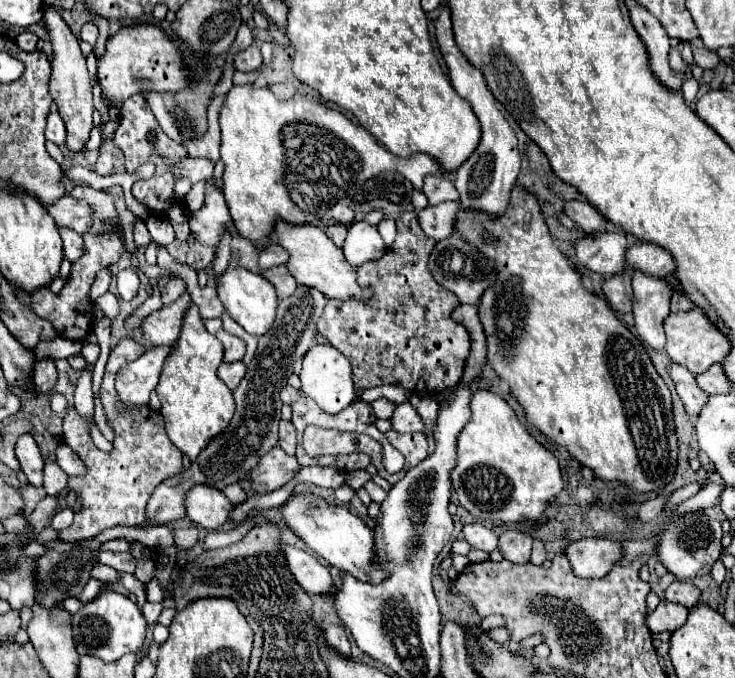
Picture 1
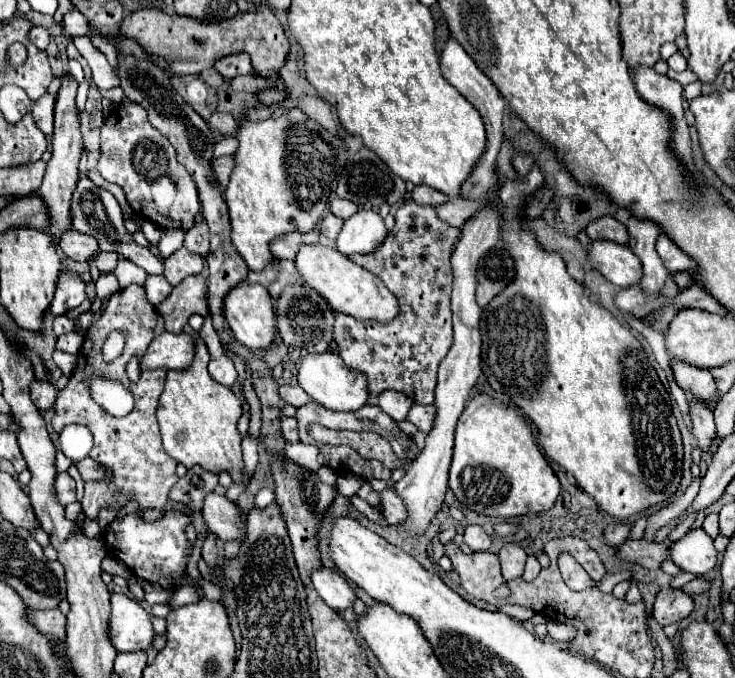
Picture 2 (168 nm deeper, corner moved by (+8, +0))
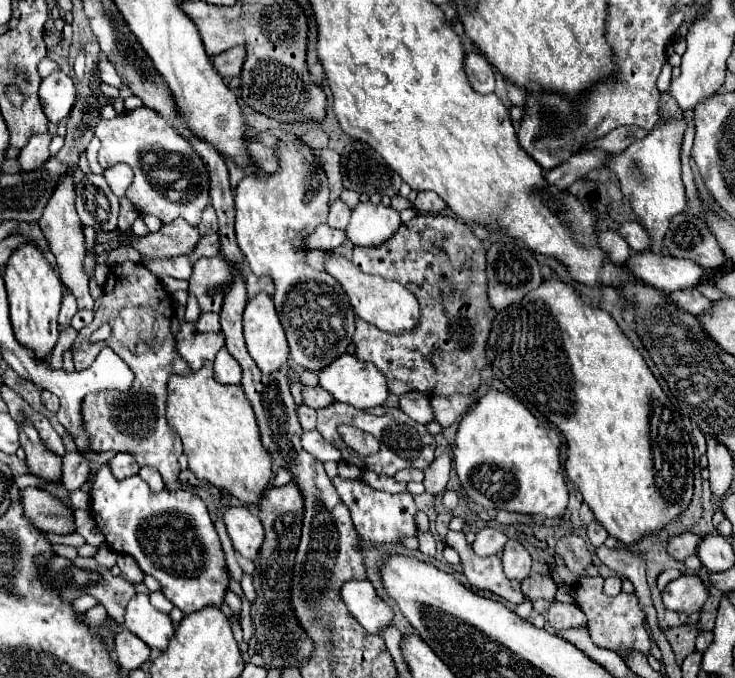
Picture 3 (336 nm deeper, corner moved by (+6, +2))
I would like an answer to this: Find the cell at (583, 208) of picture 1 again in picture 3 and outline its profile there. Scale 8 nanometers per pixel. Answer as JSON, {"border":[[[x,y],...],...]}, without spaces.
{"border":[[[625,223],[617,229],[625,241],[631,245],[631,249],[635,249],[637,253],[643,253],[643,251],[649,251],[649,235],[645,233],[643,225],[641,223]]]}

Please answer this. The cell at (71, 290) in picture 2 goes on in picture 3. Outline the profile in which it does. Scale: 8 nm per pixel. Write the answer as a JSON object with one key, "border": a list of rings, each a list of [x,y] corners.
{"border":[[[65,291],[63,303],[61,303],[61,313],[59,313],[59,327],[61,329],[71,327],[71,319],[75,313],[77,313],[77,301],[69,291]]]}

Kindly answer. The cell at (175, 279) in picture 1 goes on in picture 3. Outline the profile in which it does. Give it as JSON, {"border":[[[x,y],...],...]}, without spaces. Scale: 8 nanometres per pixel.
{"border":[[[211,233],[211,235],[205,235],[205,237],[201,237],[201,241],[199,241],[199,245],[195,247],[195,251],[193,251],[193,255],[189,255],[189,259],[191,259],[191,263],[195,263],[199,257],[215,257],[215,255],[219,255],[219,233]]]}

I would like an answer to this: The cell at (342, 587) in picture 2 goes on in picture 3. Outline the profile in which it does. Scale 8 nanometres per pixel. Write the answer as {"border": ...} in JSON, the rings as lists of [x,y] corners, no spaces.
{"border":[[[347,581],[341,597],[351,615],[373,635],[379,635],[393,621],[393,609],[375,593],[369,581]]]}

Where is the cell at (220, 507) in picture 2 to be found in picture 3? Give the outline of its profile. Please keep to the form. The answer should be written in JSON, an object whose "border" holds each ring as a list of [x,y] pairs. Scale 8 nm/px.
{"border":[[[237,505],[225,513],[225,525],[227,525],[227,533],[233,541],[233,547],[245,559],[257,561],[263,539],[265,539],[261,519],[253,513],[249,513],[249,509],[245,505]]]}

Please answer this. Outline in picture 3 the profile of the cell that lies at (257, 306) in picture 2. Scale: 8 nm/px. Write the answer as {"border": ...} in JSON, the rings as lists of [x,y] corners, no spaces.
{"border":[[[259,293],[253,301],[247,301],[243,313],[243,333],[247,351],[263,373],[269,375],[287,365],[287,337],[269,295]]]}

